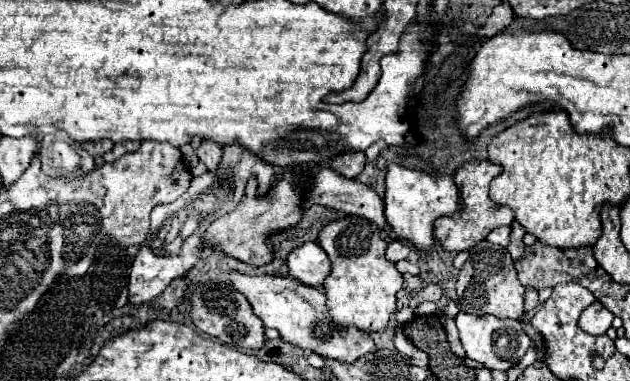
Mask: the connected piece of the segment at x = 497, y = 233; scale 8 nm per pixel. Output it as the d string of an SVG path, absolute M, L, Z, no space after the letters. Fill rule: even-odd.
M500 226L500 228L494 228L488 236L486 236L486 240L488 242L492 242L492 244L498 244L498 246L508 246L508 242L510 242L510 226Z

